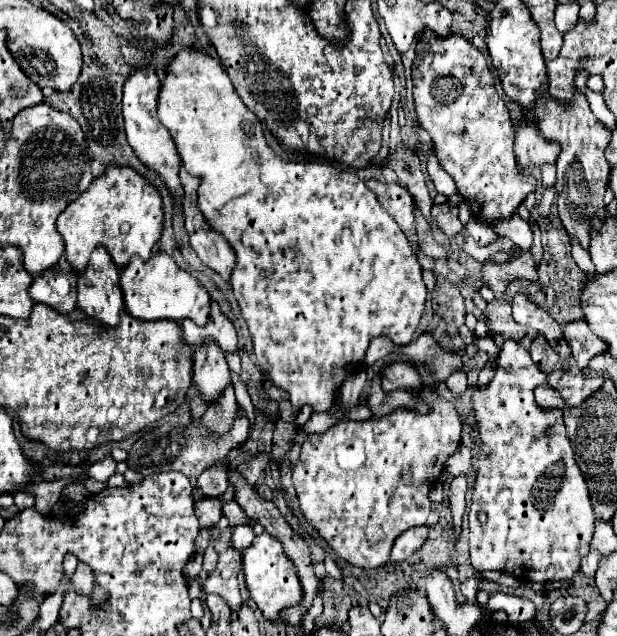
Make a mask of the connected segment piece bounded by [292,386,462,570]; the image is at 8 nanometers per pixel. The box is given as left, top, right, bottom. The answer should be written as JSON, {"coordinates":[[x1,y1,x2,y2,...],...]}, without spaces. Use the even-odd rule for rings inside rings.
{"coordinates":[[422,386,420,390,414,390,414,394,422,396,422,400,430,400,430,412,426,416,414,412,412,408,398,408,398,412,382,418,362,422,340,420,322,432,316,442,308,442,306,438,294,466,292,482,306,520,320,532,320,536,340,558,366,570,388,562,392,544,404,530,426,524,432,504,428,492,442,476,446,460,460,446,462,422,454,404,444,400,436,386]]}

